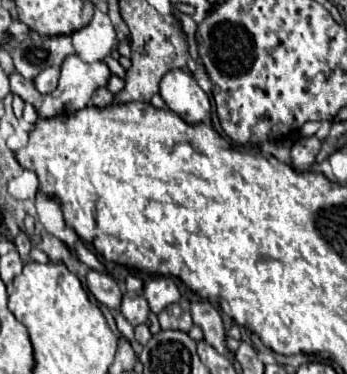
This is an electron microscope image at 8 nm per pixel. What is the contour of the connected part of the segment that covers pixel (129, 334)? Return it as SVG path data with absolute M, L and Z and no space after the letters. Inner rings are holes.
M117 314L115 316L115 322L117 322L117 328L119 328L119 332L131 342L131 344L137 344L137 340L135 340L135 336L133 336L133 326L121 316L121 314Z

